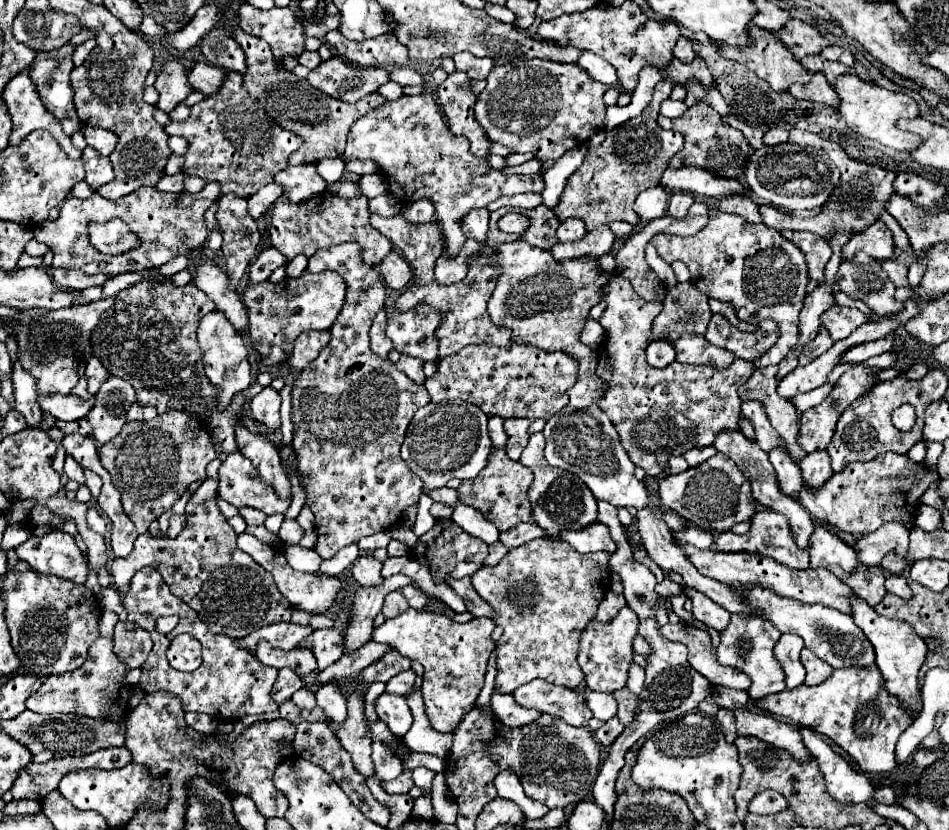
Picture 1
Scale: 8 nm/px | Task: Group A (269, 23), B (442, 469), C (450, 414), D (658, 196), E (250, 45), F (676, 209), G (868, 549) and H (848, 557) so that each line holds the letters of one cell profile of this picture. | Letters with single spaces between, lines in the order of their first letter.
A
B C
D
E
F
G
H

